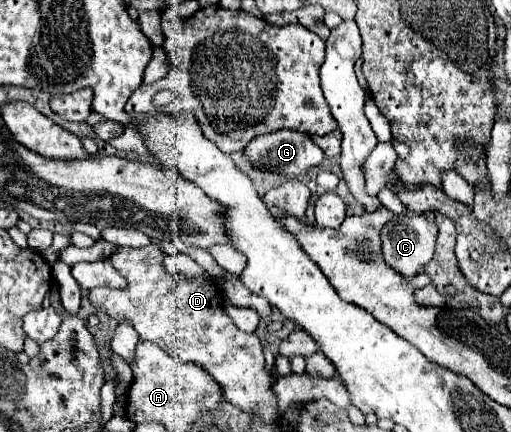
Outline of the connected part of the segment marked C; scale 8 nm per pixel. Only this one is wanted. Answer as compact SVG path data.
M403 213L395 215L381 231L383 241L383 257L389 267L393 267L403 277L417 275L425 263L431 261L433 249L435 249L435 237L437 237L437 225L427 221L427 217L421 213Z

